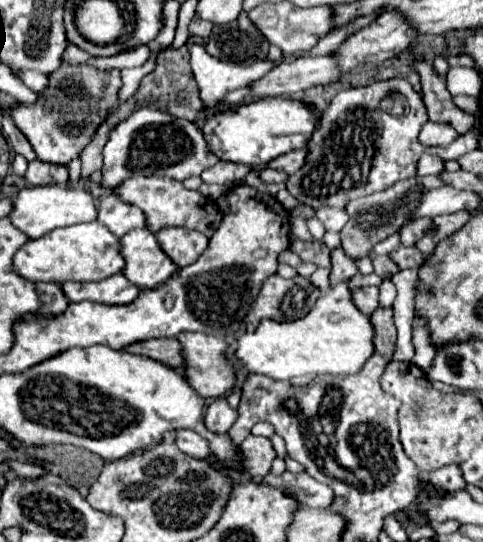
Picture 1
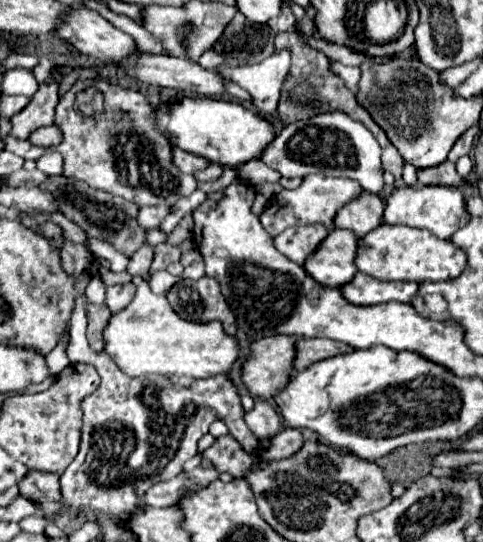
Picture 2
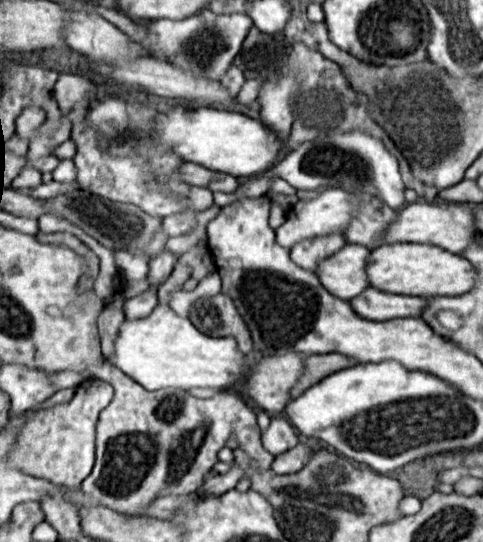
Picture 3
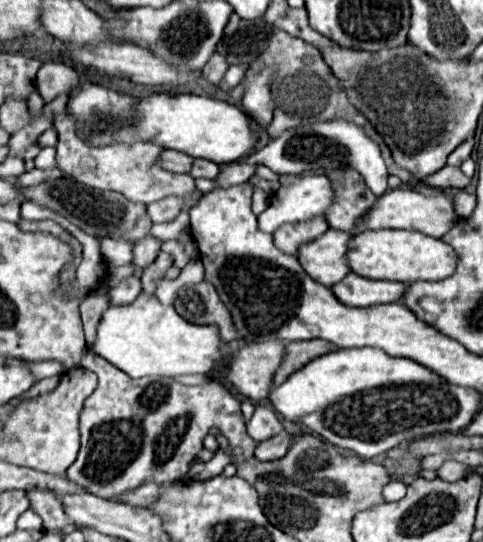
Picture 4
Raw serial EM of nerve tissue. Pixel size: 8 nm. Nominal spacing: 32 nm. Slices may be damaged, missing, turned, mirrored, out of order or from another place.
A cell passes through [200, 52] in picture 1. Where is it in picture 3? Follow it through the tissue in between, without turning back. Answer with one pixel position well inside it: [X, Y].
[275, 99]

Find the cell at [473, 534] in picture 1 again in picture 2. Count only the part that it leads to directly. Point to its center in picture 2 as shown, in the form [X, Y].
[0, 532]

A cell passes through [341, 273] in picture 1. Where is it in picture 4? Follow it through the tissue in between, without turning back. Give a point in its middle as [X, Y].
[146, 252]

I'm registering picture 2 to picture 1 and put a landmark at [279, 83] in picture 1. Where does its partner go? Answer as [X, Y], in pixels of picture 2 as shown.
[203, 83]

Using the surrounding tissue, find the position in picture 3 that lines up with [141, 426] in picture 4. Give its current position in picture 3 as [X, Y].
[157, 439]

